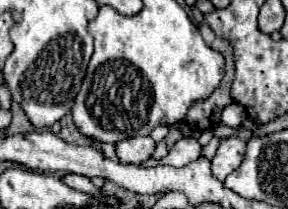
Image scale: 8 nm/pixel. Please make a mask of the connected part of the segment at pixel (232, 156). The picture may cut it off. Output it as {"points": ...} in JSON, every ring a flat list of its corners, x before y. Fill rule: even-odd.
{"points":[[238,137,222,139,216,157,212,159,212,175,220,181,228,177,228,173,236,171,240,167,240,161,244,159,244,141]]}

